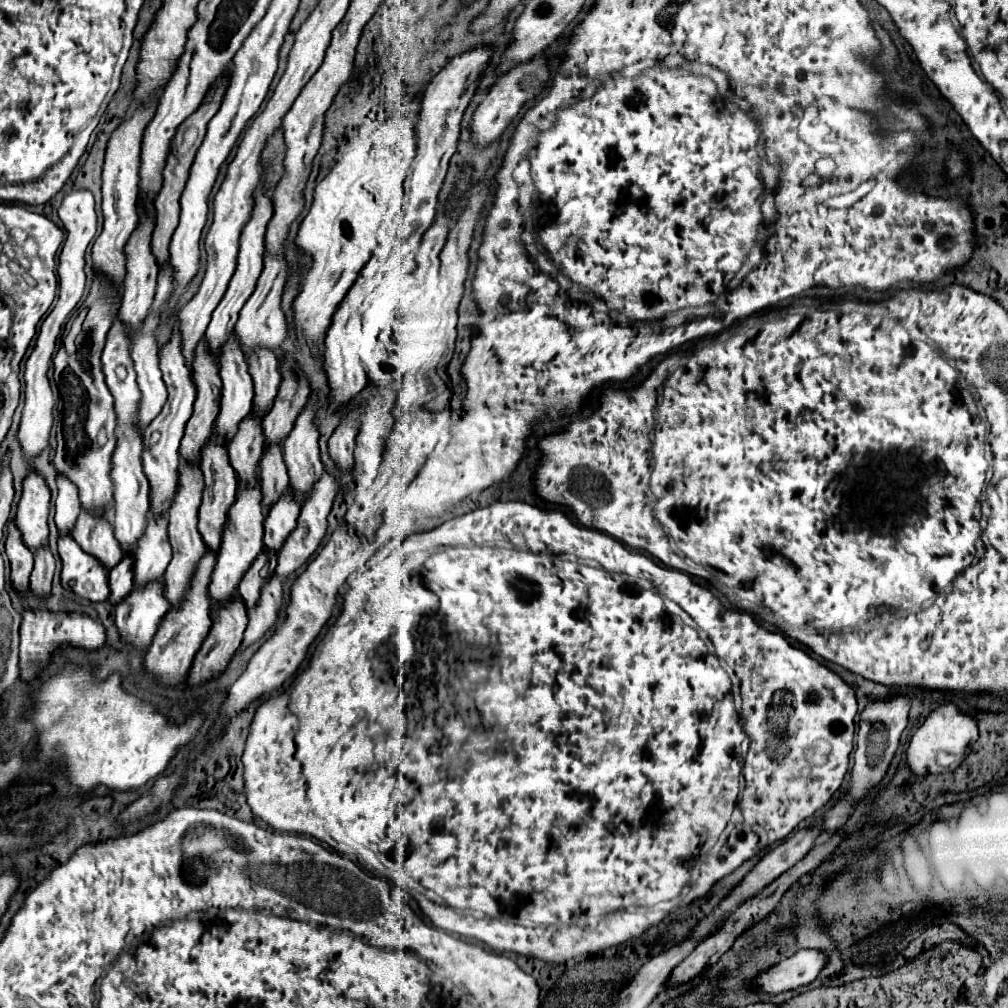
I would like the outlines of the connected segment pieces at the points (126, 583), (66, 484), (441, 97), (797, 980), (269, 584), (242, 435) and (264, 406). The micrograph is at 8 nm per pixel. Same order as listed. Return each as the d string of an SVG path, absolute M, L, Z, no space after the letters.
M125 552L121 562L115 564L115 568L111 568L109 572L109 582L111 582L111 596L109 602L115 604L115 600L121 600L121 596L125 596L131 590L133 584L133 554Z
M57 474L57 488L59 488L59 496L57 496L57 512L55 512L55 524L59 528L61 534L71 532L73 524L75 524L75 516L81 510L79 504L79 490L75 488L75 484L71 484L71 480L67 480L67 476Z
M477 48L471 52L465 52L457 58L453 58L425 88L423 102L421 102L421 112L415 124L415 134L417 134L417 154L413 158L413 164L407 172L405 178L405 194L403 194L403 220L399 226L399 238L403 252L415 250L419 244L409 244L405 240L413 240L413 232L421 228L421 234L433 224L435 218L435 204L437 204L437 194L441 190L443 178L447 174L449 158L455 152L455 142L457 142L457 132L459 132L459 122L461 116L473 96L473 90L477 88L479 76L483 68L487 66L491 50L489 48Z
M799 950L795 956L779 962L763 976L759 976L757 984L767 994L795 990L799 986L811 984L827 962L829 954L823 950Z
M273 574L263 586L261 586L261 596L253 608L247 610L249 616L249 626L245 630L243 646L255 644L259 638L267 634L267 630L275 624L277 620L277 610L281 608L283 602L283 590L281 590L281 576Z
M253 412L239 422L237 434L229 444L229 460L241 480L251 480L259 476L259 456L263 454L263 418Z
M255 348L247 356L249 374L255 384L255 398L253 398L253 410L257 414L267 414L273 398L279 388L279 372L277 372L277 356L269 348Z

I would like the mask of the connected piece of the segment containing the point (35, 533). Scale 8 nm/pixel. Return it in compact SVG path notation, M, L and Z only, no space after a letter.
M29 470L23 478L23 494L17 506L15 524L19 526L25 544L35 550L47 544L47 516L49 516L51 490L41 474Z

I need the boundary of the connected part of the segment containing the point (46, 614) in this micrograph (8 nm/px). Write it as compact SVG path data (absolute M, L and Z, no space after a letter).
M23 610L21 620L21 654L19 668L21 678L31 680L37 676L37 670L45 666L51 652L61 644L71 644L79 648L99 648L105 644L105 628L99 620L89 618L81 612L49 612L49 610Z

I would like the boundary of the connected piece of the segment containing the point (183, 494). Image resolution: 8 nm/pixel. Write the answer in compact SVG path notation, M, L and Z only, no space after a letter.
M181 460L179 464L179 482L177 482L177 492L173 496L171 508L169 508L169 538L171 538L171 548L173 548L173 558L171 564L165 570L165 596L171 604L179 602L189 586L191 574L195 570L195 564L199 556L205 552L205 542L197 530L199 522L199 506L203 500L203 472L199 464L187 464L187 460Z

